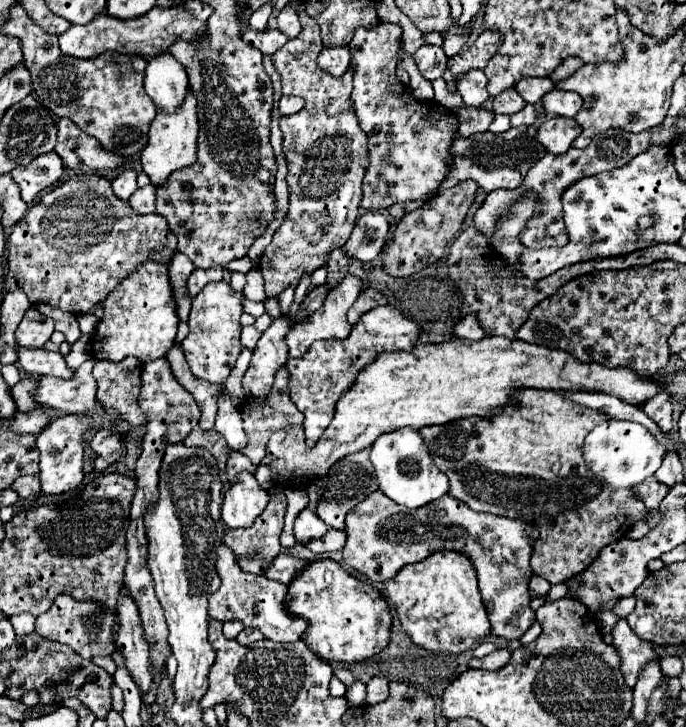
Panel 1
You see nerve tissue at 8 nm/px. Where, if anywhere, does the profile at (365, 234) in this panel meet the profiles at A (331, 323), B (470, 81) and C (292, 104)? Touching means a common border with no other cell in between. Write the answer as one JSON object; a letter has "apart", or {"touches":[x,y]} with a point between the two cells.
{"A":"apart","B":"apart","C":"apart"}

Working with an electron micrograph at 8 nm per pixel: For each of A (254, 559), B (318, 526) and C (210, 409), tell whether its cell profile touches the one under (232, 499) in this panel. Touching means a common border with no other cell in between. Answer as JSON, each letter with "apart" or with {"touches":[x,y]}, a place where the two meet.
{"A":{"touches":[254,521]},"B":"apart","C":"apart"}

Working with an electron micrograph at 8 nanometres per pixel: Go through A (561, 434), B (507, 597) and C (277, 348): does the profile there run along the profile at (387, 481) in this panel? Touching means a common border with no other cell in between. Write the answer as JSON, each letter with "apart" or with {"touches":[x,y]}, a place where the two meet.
{"A":{"touches":[433,461]},"B":{"touches":[398,503]},"C":"apart"}

